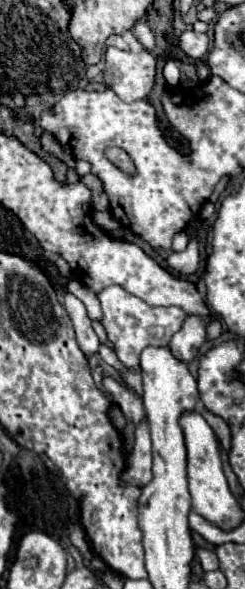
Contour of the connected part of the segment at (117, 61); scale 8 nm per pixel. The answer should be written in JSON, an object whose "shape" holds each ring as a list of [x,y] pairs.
{"shape":[[[117,47],[105,51],[105,85],[123,101],[147,99],[155,81],[155,59],[149,51],[131,53]]]}

